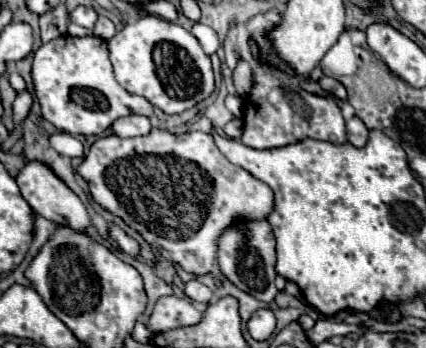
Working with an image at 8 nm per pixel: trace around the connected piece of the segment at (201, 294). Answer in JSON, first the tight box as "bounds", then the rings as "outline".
{"bounds":[185,280,213,304],"outline":[[[189,280],[189,282],[185,284],[185,294],[187,294],[191,300],[195,300],[195,302],[205,302],[205,304],[209,304],[209,302],[213,300],[213,292],[211,292],[205,284],[201,284],[199,280]]]}

